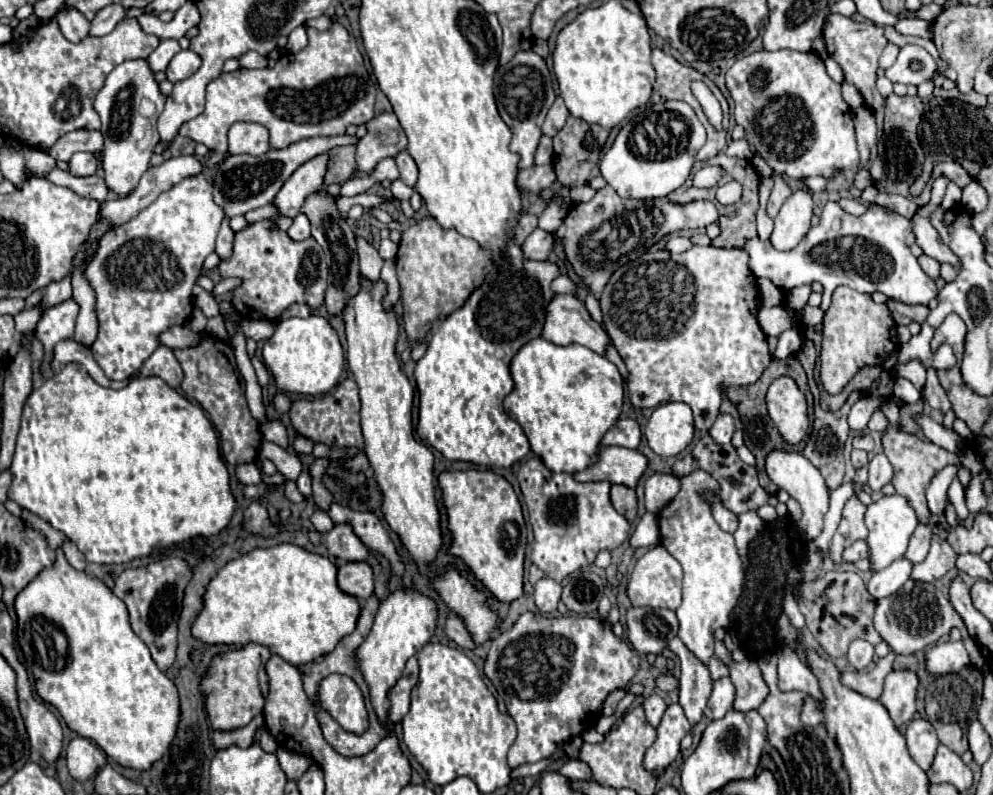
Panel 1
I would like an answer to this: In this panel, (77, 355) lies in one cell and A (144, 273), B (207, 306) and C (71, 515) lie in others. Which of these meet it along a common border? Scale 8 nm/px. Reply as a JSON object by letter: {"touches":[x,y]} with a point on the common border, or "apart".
{"A":{"touches":[103,370]},"B":"apart","C":{"touches":[92,377]}}

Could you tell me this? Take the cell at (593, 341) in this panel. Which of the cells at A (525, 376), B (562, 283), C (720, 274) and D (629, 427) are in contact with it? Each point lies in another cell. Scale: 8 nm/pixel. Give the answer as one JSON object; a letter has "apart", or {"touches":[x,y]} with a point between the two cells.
{"A":{"touches":[571,343]},"B":{"touches":[566,293]},"C":{"touches":[607,335]},"D":"apart"}

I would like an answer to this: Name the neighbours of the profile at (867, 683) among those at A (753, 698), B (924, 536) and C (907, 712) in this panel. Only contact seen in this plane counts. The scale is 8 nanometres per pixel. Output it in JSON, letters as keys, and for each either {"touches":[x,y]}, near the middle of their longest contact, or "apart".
{"A":"apart","B":"apart","C":{"touches":[882,687]}}

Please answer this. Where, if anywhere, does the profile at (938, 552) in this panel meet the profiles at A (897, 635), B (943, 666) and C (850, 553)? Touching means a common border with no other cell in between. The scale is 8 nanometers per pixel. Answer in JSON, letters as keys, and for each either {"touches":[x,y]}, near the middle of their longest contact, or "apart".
{"A":{"touches":[922,581]},"B":"apart","C":"apart"}

